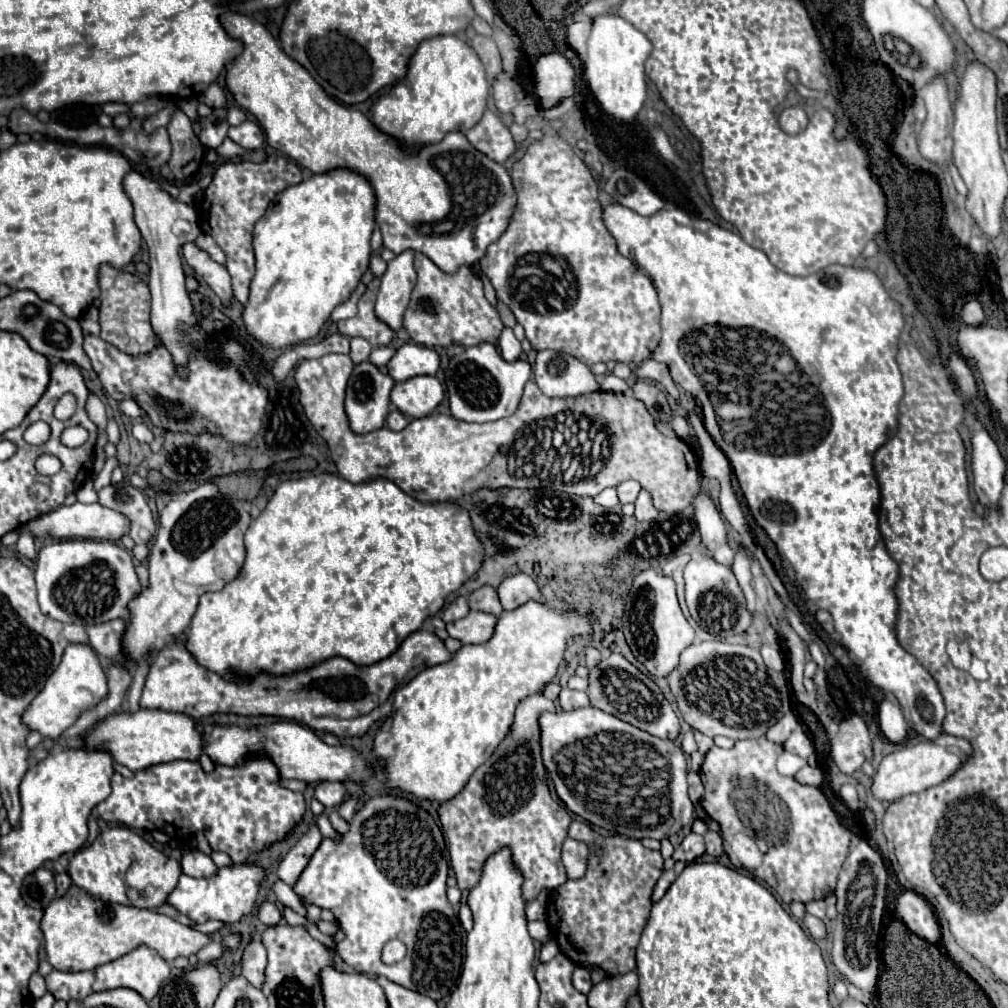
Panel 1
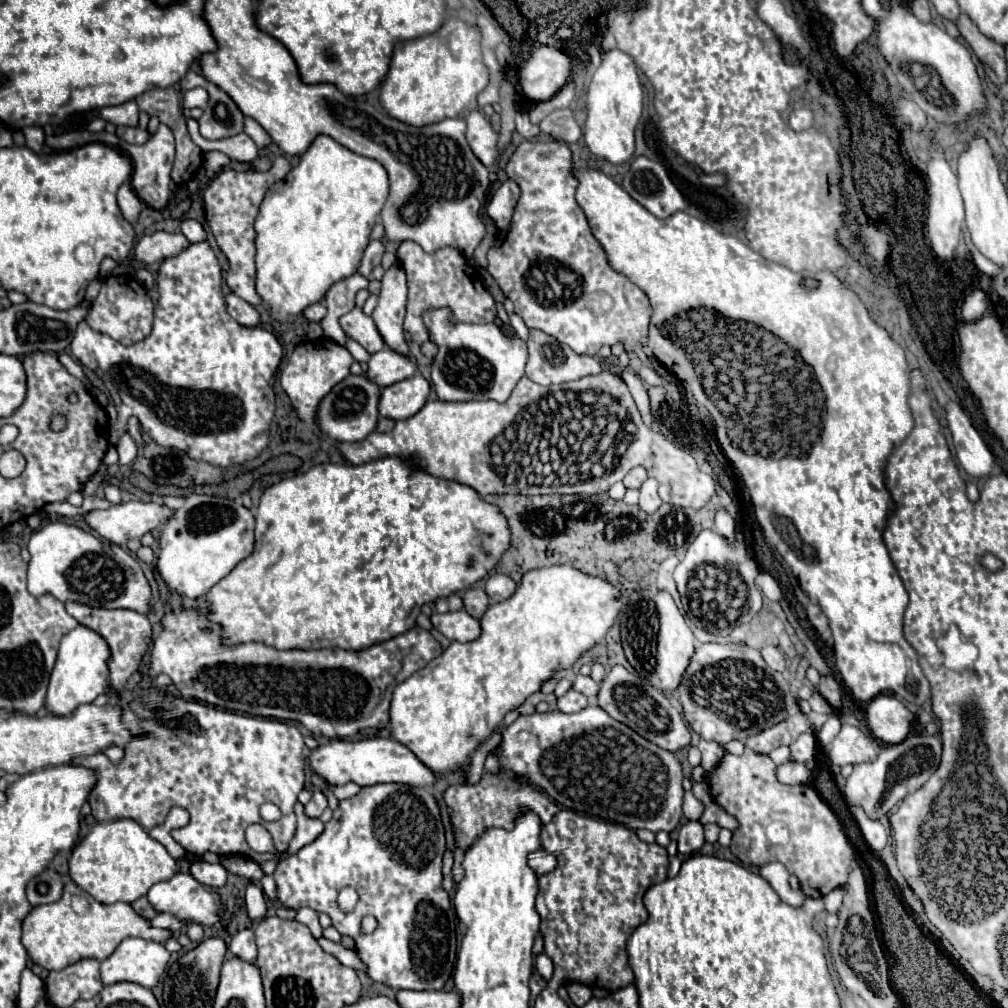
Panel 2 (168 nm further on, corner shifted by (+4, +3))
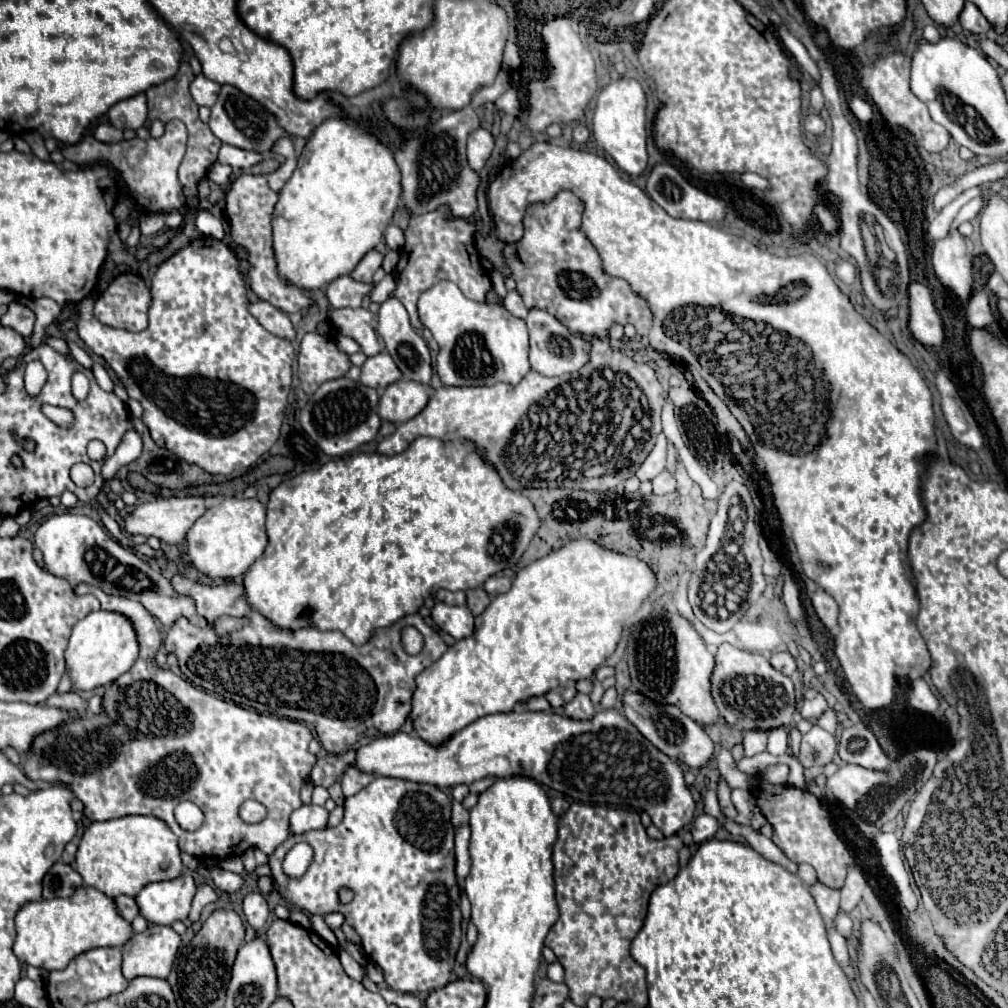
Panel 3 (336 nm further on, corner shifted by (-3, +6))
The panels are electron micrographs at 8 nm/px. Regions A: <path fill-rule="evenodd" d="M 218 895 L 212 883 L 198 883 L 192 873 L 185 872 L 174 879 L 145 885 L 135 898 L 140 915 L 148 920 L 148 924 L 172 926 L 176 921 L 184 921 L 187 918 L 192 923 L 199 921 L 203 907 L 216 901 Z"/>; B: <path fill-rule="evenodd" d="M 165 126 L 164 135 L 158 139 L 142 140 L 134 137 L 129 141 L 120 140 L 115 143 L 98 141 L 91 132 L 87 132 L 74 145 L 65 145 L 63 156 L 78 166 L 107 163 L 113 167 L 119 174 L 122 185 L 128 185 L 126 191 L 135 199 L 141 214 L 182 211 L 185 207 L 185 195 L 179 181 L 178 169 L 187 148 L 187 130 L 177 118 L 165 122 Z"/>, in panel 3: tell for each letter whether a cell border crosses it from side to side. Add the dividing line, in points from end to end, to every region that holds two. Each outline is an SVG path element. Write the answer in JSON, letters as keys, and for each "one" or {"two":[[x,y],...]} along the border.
{"A":{"two":[[198,883],[191,900],[187,917]]},"B":"one"}

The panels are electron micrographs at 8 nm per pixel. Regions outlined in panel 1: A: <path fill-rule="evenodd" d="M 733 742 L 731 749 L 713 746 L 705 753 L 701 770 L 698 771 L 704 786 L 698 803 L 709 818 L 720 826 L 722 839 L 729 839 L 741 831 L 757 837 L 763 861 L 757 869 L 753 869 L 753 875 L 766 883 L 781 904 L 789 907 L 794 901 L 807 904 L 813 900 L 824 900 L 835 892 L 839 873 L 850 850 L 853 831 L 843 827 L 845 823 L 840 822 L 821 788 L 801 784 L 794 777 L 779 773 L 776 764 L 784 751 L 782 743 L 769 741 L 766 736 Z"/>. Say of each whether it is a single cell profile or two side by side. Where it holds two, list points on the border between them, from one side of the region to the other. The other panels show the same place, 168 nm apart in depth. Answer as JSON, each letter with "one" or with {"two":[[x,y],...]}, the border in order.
{"A":"one"}

